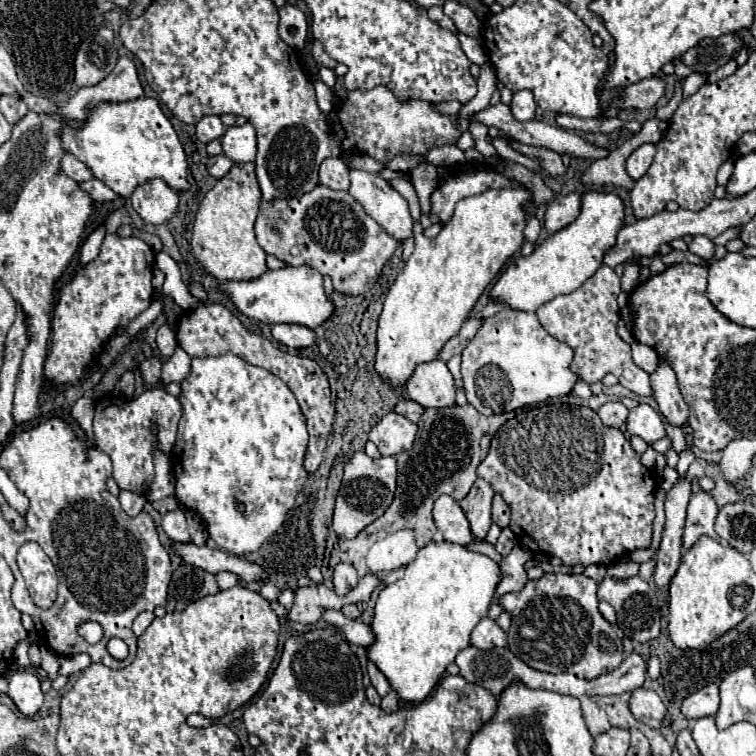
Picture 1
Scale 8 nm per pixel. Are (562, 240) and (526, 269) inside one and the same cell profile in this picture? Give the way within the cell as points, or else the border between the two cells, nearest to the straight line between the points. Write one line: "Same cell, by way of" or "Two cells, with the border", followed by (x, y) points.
Same cell, by way of (548, 263)

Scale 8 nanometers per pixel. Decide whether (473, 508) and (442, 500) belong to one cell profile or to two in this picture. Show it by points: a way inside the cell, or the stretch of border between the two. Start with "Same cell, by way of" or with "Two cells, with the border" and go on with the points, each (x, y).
Two cells, with the border (459, 501), (459, 505), (461, 506), (463, 513), (465, 513), (467, 519), (469, 520), (471, 533), (473, 534), (473, 537), (476, 537), (479, 541)

